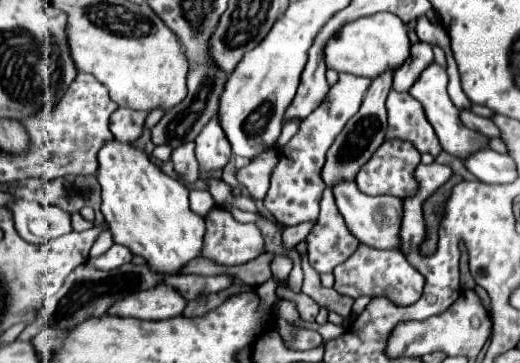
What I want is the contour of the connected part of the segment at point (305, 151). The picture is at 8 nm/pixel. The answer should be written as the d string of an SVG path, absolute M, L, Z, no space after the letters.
M339 74L337 84L333 84L325 96L325 100L301 122L299 132L283 146L277 154L277 164L271 172L271 188L267 192L267 200L263 202L265 208L285 226L301 224L307 220L317 220L319 216L319 202L325 190L321 180L321 168L325 160L325 152L343 130L347 120L357 114L361 100L369 88L371 80L353 76L353 74Z

